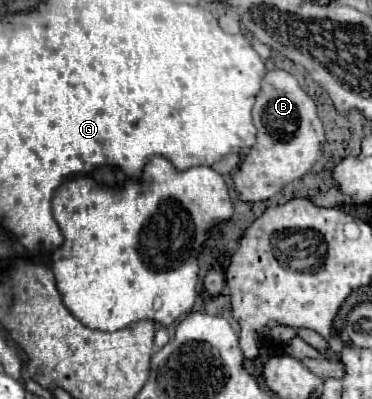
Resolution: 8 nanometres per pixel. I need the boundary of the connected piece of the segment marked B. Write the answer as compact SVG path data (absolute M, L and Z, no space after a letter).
M270 69L262 77L262 87L260 87L260 93L256 95L256 103L252 107L252 121L254 121L254 127L258 129L256 143L250 149L250 153L244 157L244 161L240 163L240 167L234 175L234 191L238 195L238 199L244 203L266 201L272 195L276 195L284 185L306 175L312 169L312 165L320 159L322 145L324 145L324 127L322 127L322 121L318 119L316 103L300 87L296 77L282 69Z

